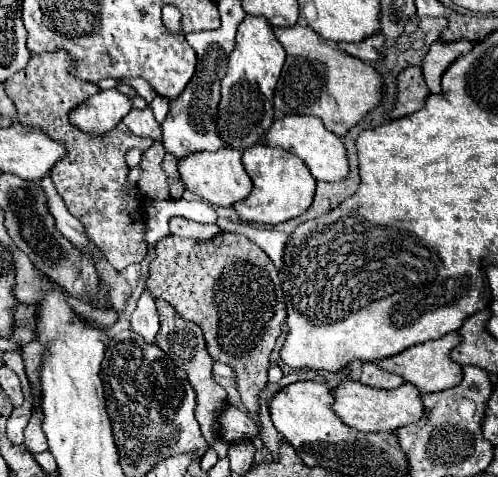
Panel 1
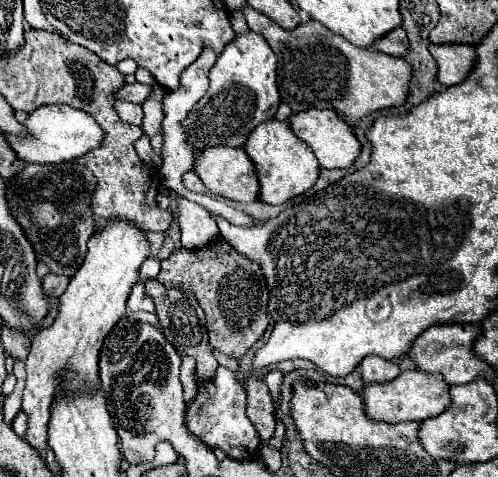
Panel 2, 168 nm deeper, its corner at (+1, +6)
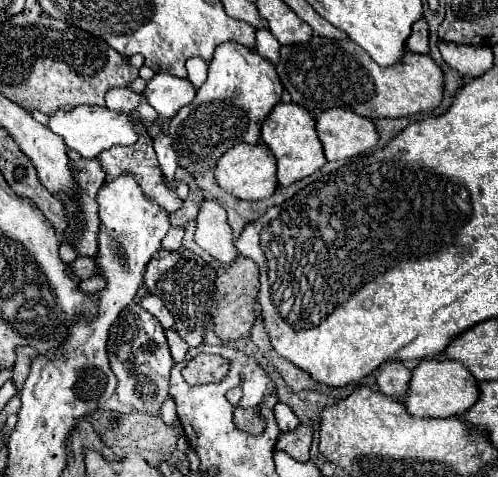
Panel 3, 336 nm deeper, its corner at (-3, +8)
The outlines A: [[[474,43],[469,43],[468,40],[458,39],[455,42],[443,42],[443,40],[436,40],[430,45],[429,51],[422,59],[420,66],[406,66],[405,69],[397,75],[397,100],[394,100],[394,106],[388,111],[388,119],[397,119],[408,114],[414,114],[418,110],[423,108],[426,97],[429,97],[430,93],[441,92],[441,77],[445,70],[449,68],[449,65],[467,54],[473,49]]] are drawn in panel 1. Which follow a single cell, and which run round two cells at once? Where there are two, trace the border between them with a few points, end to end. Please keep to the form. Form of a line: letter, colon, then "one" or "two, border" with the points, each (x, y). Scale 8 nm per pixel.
A: two, border (420, 66), (424, 84), (430, 92)

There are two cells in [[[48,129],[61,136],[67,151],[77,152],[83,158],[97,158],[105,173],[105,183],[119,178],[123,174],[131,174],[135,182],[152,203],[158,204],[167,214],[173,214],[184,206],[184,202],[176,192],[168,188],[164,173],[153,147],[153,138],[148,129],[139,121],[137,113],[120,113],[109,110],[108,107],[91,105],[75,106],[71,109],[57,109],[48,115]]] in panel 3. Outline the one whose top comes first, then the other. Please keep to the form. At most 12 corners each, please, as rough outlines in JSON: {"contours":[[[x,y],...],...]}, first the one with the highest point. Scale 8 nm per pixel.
{"contours":[[[57,109],[48,129],[67,151],[97,158],[135,144],[137,113]],[[139,119],[135,144],[103,150],[97,160],[105,183],[131,174],[167,214],[184,206],[168,188]]]}

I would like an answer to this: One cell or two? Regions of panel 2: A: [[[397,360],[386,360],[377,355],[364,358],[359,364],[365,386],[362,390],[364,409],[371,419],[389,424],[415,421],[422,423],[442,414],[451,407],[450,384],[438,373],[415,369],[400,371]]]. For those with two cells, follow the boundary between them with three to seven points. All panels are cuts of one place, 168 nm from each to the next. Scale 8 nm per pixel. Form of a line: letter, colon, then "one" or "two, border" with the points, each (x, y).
A: two, border (401, 373), (390, 381), (365, 384)

